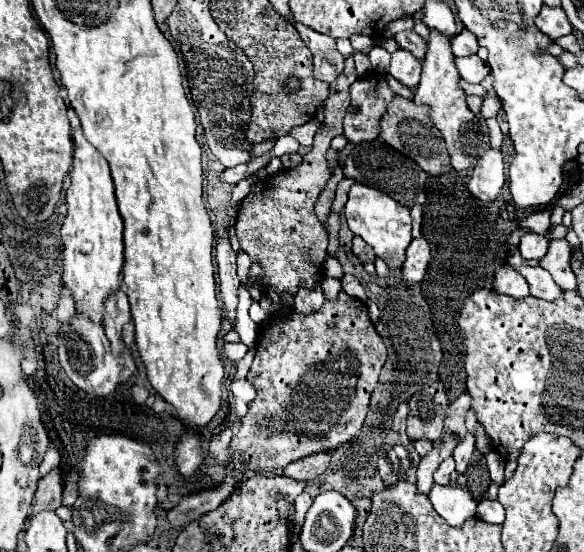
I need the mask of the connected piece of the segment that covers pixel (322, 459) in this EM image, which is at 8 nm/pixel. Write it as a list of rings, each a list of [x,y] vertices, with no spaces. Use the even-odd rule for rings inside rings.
[[[330,452],[310,454],[308,458],[300,458],[288,464],[284,468],[284,476],[290,476],[294,480],[304,480],[304,482],[314,480],[324,472],[324,468],[328,468],[328,460],[330,460]]]

